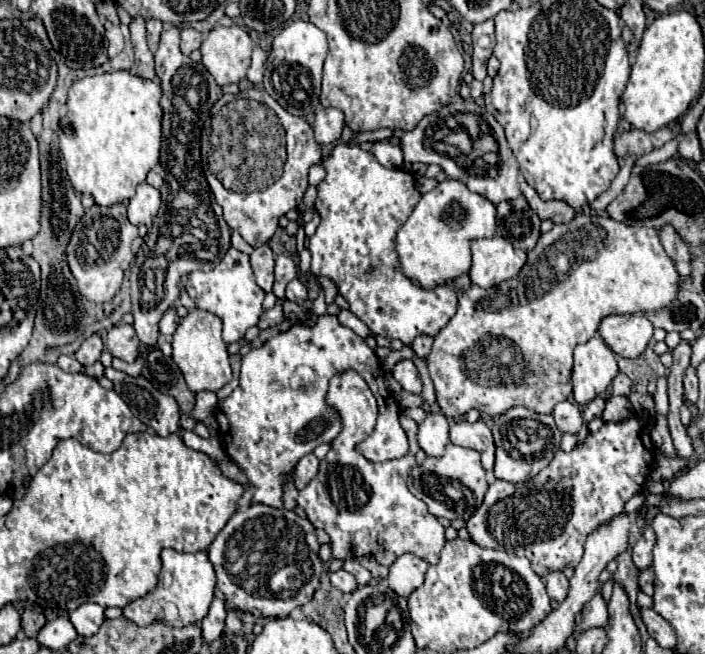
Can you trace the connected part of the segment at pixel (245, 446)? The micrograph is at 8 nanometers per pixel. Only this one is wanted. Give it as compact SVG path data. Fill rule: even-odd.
M320 316L314 328L308 326L292 326L288 332L278 334L270 342L266 342L260 350L252 350L242 358L242 374L240 384L234 392L218 404L218 412L226 416L226 432L224 432L224 446L226 454L232 462L236 462L248 478L244 488L254 486L252 504L266 504L272 508L282 508L282 474L294 470L296 462L310 454L318 444L332 442L338 436L338 416L330 412L328 404L324 402L324 394L328 388L330 376L342 370L356 370L368 382L372 394L378 400L380 408L380 442L370 442L370 460L372 462L386 462L394 458L402 458L408 452L408 440L399 422L400 406L388 392L386 398L386 384L380 372L380 362L374 350L370 350L360 336L356 336L350 328L342 326L336 316Z

